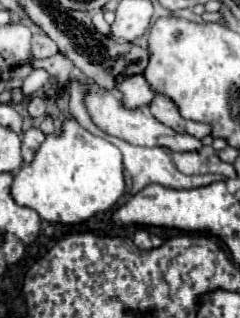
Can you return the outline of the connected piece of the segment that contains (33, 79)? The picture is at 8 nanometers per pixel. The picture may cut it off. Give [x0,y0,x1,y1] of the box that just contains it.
[23,69,50,95]

